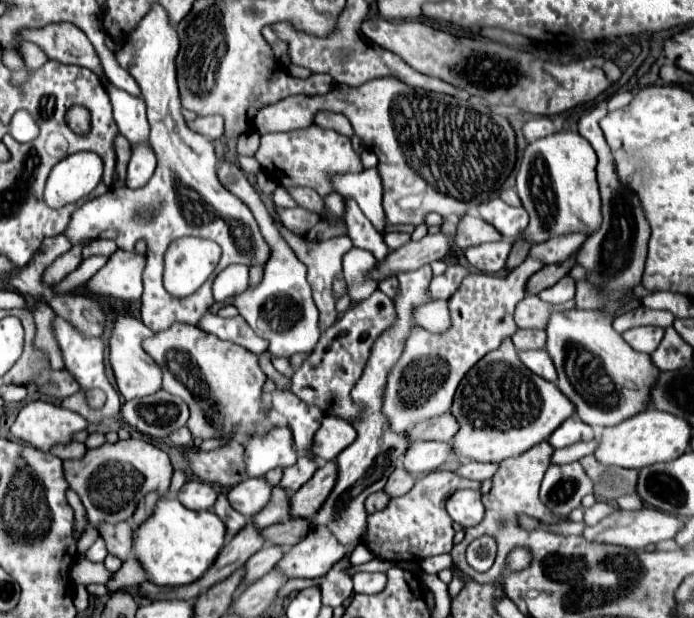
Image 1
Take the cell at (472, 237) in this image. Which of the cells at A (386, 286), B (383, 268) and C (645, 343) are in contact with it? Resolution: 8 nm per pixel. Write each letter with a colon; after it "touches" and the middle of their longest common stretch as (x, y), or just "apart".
A: apart
B: touches (456, 237)
C: apart

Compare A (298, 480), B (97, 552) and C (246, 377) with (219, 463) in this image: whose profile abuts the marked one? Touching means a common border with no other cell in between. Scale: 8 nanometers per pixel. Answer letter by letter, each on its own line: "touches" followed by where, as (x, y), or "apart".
A: apart
B: apart
C: touches (236, 440)

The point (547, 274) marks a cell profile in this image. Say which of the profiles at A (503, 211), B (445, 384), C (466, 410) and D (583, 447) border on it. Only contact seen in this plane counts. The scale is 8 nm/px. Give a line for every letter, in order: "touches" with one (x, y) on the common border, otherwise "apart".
A: apart
B: touches (531, 276)
C: apart
D: apart

